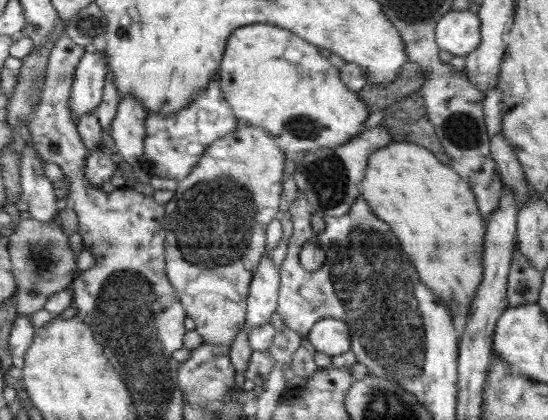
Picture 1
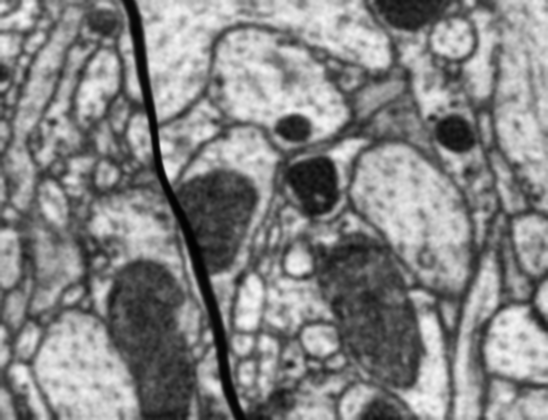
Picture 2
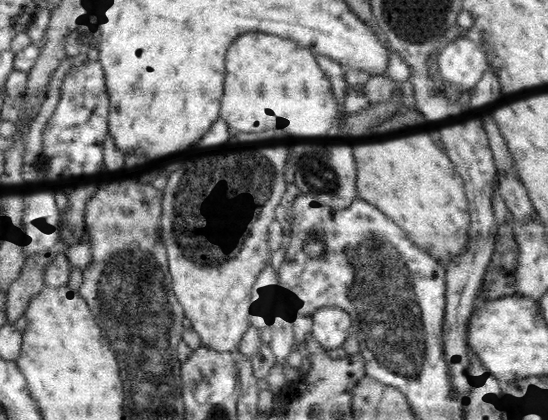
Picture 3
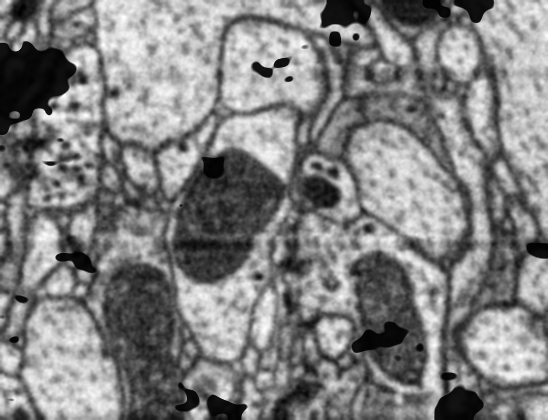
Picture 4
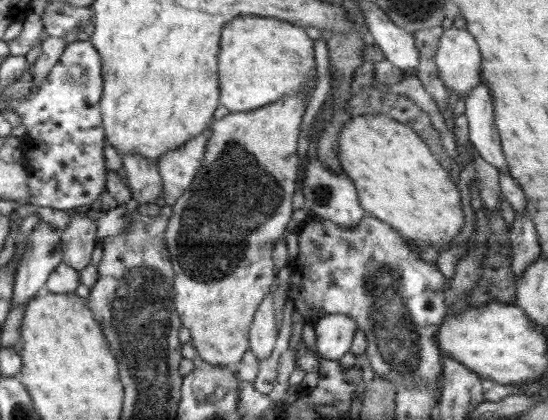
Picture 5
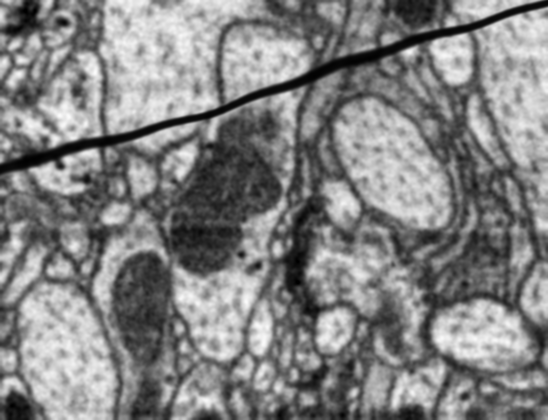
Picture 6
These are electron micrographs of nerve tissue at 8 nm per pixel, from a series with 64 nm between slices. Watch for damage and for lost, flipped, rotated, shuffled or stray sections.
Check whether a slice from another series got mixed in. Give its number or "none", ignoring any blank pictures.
none

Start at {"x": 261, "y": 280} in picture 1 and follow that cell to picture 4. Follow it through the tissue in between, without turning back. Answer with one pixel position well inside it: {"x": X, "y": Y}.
{"x": 265, "y": 314}

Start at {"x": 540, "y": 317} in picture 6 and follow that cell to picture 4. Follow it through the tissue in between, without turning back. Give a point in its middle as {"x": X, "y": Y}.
{"x": 541, "y": 280}

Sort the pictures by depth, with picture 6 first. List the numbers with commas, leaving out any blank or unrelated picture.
6, 5, 4, 3, 2, 1

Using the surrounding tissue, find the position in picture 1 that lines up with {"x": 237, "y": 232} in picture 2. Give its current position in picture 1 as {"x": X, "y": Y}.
{"x": 250, "y": 228}

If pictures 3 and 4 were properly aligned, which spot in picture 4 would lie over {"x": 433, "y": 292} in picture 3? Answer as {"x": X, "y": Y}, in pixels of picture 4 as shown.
{"x": 434, "y": 300}

